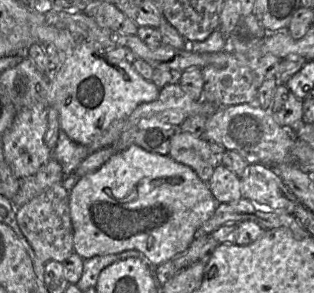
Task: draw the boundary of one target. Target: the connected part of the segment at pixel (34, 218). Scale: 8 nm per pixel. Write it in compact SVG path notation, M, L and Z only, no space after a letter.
M62 183L50 186L26 204L16 208L16 221L22 234L42 263L45 264L48 261L62 263L74 251L69 192Z

